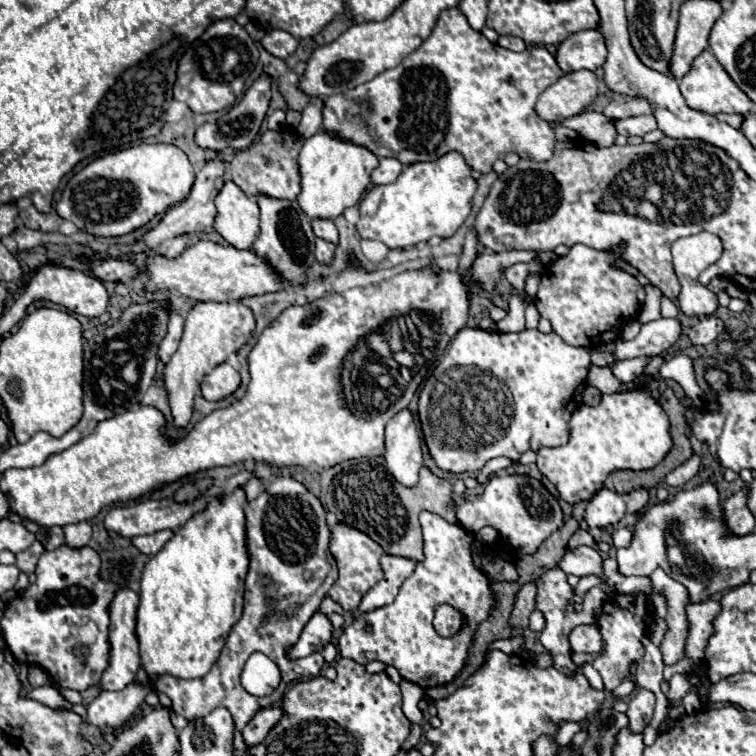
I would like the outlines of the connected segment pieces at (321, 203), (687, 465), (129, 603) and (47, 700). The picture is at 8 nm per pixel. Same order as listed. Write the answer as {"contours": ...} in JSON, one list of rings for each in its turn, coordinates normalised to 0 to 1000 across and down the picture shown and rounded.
{"contours":[[[[419,175],[417,180],[401,188],[401,198],[396,204],[396,233],[398,233],[398,257],[393,267],[398,278],[411,288],[433,288],[443,291],[454,283],[456,275],[470,272],[480,254],[488,249],[488,230],[499,220],[499,206],[488,198],[454,188],[440,177]]],[[[917,601],[909,611],[903,611],[901,616],[896,616],[893,622],[888,622],[880,630],[880,638],[885,643],[903,643],[909,635],[914,635],[922,627],[925,616],[927,616],[927,606],[925,606],[925,601]]],[[[163,775],[152,783],[152,791],[144,802],[144,815],[147,815],[147,825],[144,825],[144,881],[136,886],[134,899],[131,899],[131,913],[163,913],[168,905],[173,905],[187,884],[184,876],[184,849],[179,847],[179,804],[184,799],[184,788],[181,783],[176,783],[173,778]]],[[[62,907],[62,910],[38,910],[36,923],[46,926],[46,929],[54,929],[60,934],[86,934],[86,937],[94,937],[94,931],[86,929],[83,921],[70,907]]]]}

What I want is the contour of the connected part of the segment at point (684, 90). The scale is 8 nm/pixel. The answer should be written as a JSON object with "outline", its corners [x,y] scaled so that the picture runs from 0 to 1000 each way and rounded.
{"outline":[[[933,66],[927,69],[911,98],[906,98],[906,103],[901,103],[901,124],[906,127],[909,138],[919,146],[930,146],[935,151],[951,151],[951,148],[959,148],[959,151],[988,151],[999,143],[999,138],[993,135],[993,130],[967,106],[967,101],[962,101],[959,90],[946,79],[943,69]]]}

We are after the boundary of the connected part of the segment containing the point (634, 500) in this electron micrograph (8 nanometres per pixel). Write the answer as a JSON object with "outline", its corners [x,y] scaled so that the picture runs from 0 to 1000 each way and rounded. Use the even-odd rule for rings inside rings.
{"outline":[[[845,646],[845,648],[837,648],[829,653],[829,677],[840,680],[845,677],[848,672],[853,672],[858,664],[858,651],[856,646]]]}

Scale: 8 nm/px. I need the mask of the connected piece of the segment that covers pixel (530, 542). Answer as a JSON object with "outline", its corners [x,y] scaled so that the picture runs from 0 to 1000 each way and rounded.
{"outline":[[[655,630],[642,643],[642,651],[631,661],[615,661],[610,669],[602,672],[604,688],[620,701],[634,704],[639,696],[652,696],[671,717],[673,722],[689,735],[689,733],[705,733],[718,720],[721,712],[729,709],[737,698],[745,696],[745,677],[739,672],[739,664],[721,648],[721,643],[700,630]]]}

